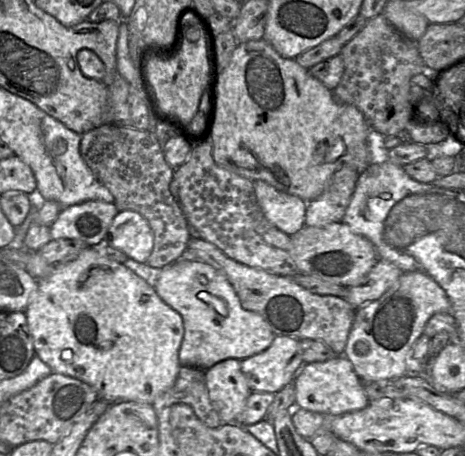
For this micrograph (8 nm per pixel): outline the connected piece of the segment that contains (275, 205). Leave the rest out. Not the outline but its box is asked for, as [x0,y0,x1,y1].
[253,180,308,236]

